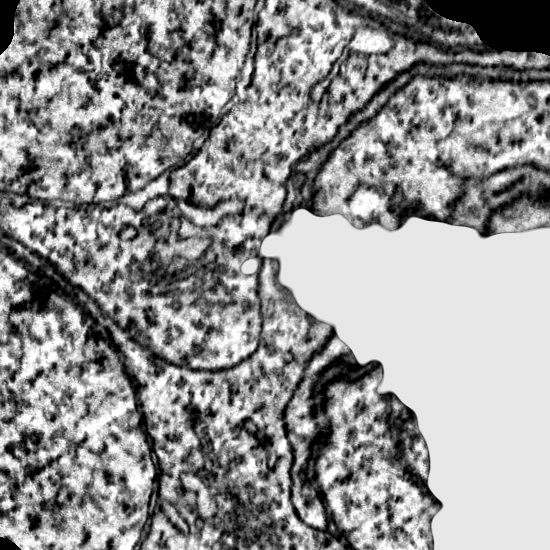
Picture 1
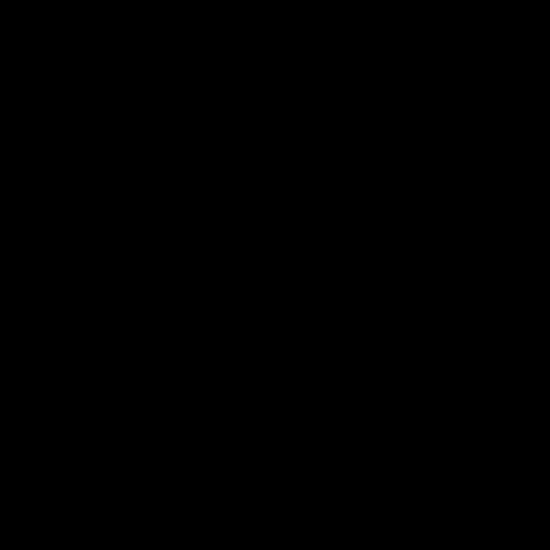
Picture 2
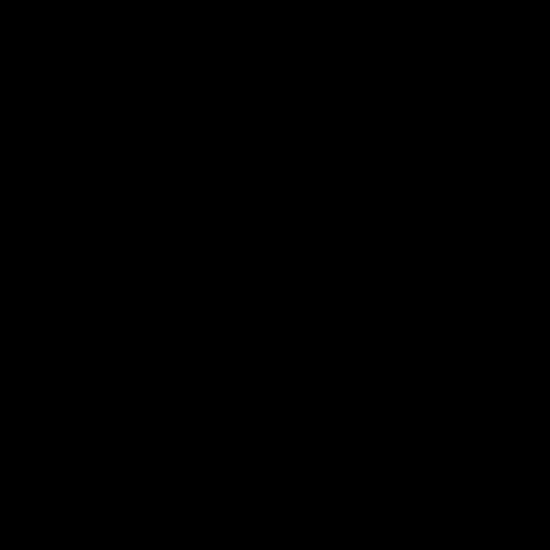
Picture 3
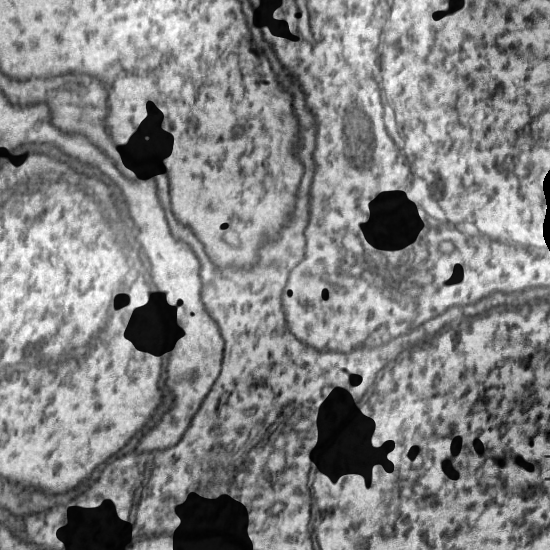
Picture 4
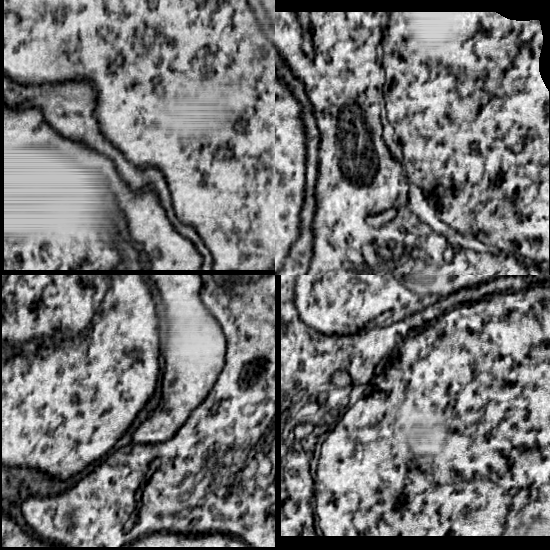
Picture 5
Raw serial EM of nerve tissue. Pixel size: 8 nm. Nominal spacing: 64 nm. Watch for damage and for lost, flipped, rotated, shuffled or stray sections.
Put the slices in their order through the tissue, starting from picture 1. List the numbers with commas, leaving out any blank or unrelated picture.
1, 4, 5

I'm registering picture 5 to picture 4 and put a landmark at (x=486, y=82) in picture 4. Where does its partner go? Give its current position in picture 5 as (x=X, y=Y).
(x=484, y=93)

